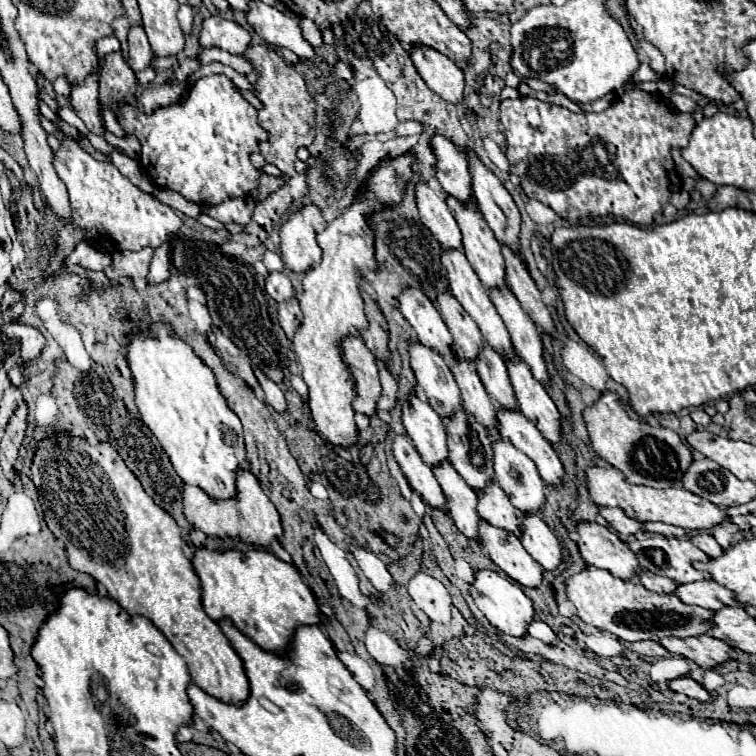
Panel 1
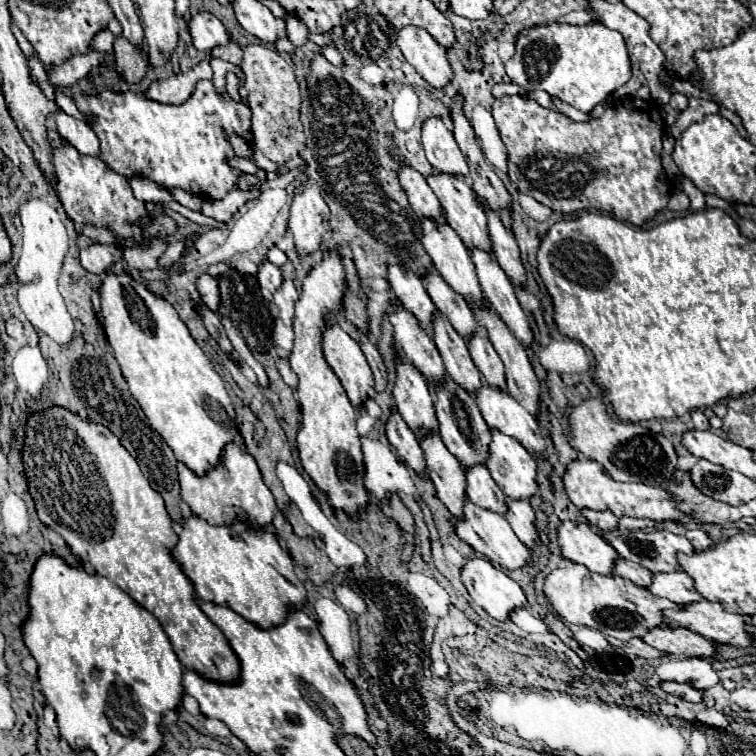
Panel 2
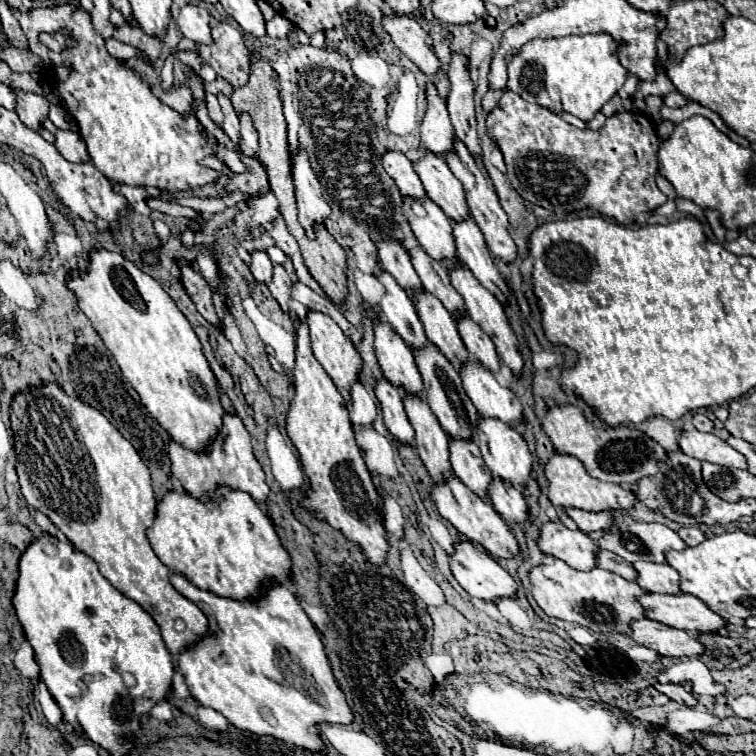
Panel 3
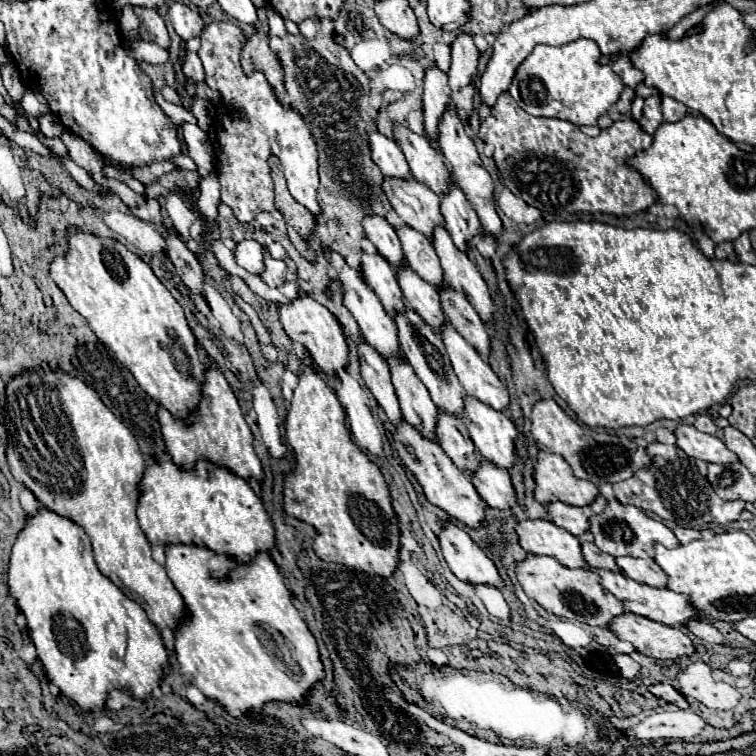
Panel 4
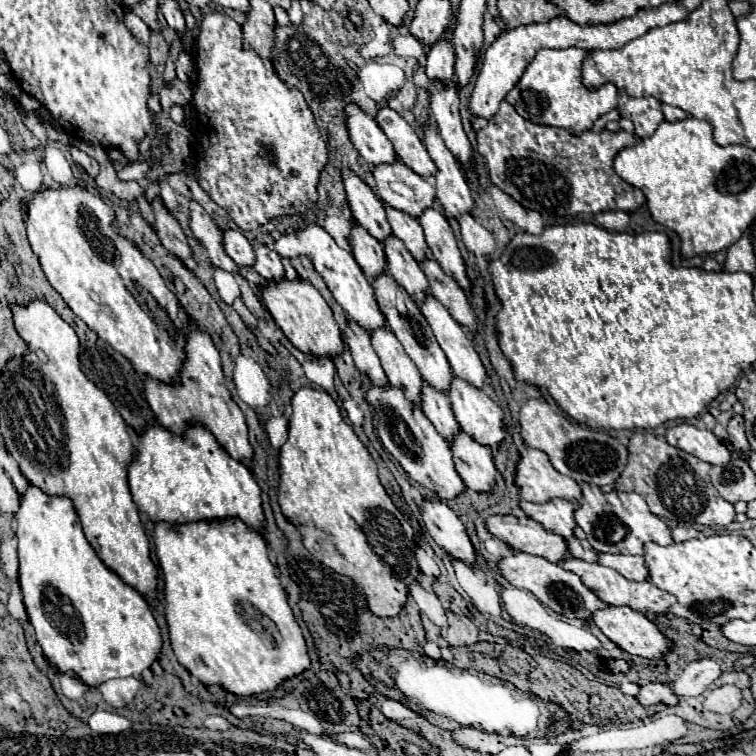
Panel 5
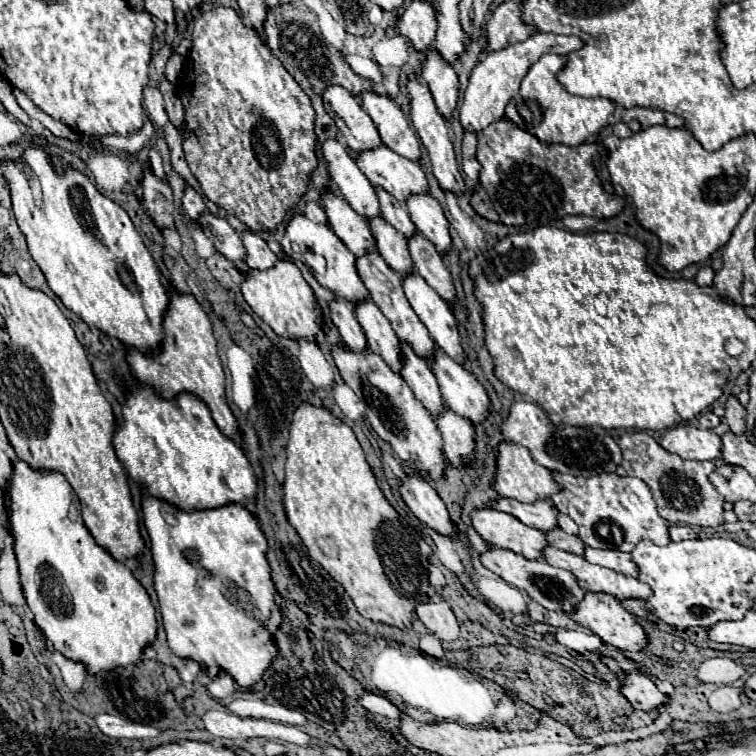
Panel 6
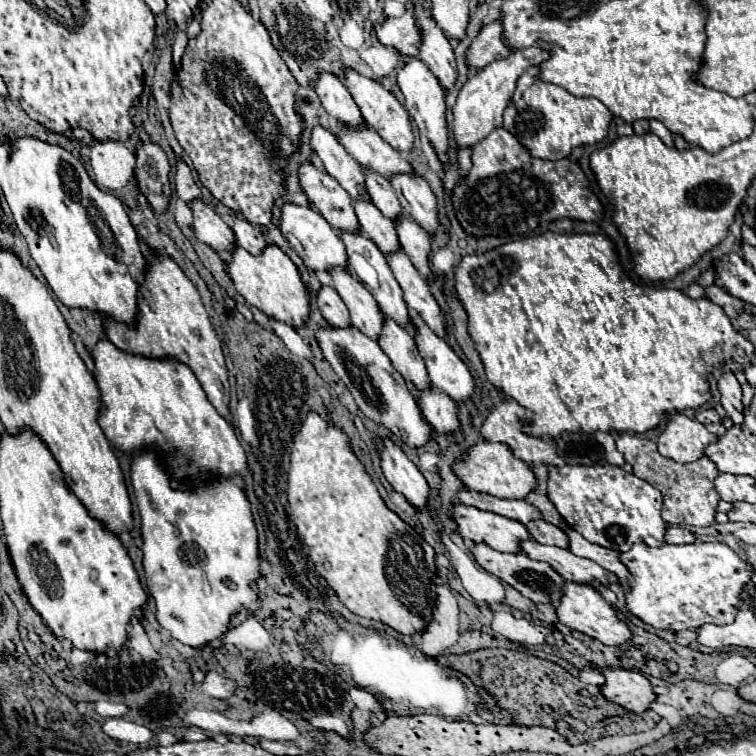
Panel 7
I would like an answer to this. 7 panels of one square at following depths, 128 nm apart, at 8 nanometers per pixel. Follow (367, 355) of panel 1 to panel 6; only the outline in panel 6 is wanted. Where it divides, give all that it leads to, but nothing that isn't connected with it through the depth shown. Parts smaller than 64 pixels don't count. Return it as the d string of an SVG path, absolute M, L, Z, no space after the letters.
M278 260L268 270L248 270L244 272L244 280L240 284L242 296L248 302L248 306L266 322L272 326L272 330L278 336L286 338L308 338L316 340L320 326L316 324L316 298L312 288L302 278L300 270L292 260Z

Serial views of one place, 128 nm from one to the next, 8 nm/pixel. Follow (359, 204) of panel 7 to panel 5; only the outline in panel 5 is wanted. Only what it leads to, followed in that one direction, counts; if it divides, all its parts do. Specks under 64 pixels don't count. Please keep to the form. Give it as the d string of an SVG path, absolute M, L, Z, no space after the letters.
M390 234L384 240L384 254L386 254L386 268L388 274L414 298L414 302L422 302L424 294L428 292L428 280L420 270L414 256L404 248L404 242Z

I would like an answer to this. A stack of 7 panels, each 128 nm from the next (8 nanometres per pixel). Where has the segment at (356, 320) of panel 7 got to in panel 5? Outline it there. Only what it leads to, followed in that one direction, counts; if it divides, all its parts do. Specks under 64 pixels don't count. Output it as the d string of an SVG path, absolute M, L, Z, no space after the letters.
M386 326L372 330L370 336L372 336L372 348L382 362L388 382L396 388L402 388L404 394L408 396L408 400L412 400L414 404L420 404L422 376L420 376L416 364L404 352L404 346Z

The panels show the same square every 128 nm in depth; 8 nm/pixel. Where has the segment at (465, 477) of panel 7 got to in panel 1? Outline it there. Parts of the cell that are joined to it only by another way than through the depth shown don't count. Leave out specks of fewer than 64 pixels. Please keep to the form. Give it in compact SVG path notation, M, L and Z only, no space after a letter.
M588 466L586 468L586 484L588 484L588 500L596 506L614 506L624 510L628 518L646 522L646 520L660 520L672 526L680 526L686 530L704 530L712 528L716 524L722 524L726 520L724 508L716 506L688 490L682 488L650 488L650 486L636 486L628 484L624 480L624 474L616 468L600 468L600 466Z

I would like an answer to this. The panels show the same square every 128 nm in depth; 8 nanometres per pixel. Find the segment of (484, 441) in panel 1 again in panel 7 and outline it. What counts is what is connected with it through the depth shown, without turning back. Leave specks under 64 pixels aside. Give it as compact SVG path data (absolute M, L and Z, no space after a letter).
M342 230L342 232L338 232L338 236L340 236L340 240L346 246L348 272L352 276L357 277L363 286L374 296L374 300L378 302L380 310L388 318L396 320L400 326L404 326L404 328L408 328L412 332L412 326L408 324L408 306L406 306L406 302L402 298L402 290L400 290L398 282L396 282L390 266L386 264L384 254L378 250L378 246L370 238L366 238L362 232L346 232L346 230Z

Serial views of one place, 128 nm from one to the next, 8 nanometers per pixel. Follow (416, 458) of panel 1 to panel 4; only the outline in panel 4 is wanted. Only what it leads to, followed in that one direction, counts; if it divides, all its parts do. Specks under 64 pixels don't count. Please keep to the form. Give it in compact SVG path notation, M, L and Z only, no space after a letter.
M366 342L358 344L358 358L360 358L360 374L366 382L368 390L374 394L378 404L384 408L386 416L392 424L396 424L402 418L398 398L390 380L390 370L386 360Z

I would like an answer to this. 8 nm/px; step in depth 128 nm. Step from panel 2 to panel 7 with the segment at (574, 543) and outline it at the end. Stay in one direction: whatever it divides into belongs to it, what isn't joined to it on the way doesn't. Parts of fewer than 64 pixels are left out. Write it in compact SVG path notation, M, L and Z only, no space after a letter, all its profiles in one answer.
M452 504L450 516L456 522L456 532L462 538L484 542L498 552L520 552L518 542L530 538L524 524L472 506Z

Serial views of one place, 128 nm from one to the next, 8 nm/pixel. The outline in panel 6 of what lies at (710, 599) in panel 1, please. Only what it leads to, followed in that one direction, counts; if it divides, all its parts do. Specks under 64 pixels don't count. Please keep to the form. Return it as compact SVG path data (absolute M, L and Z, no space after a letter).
M586 546L584 558L590 564L598 564L598 566L616 570L616 572L620 572L624 576L634 576L634 578L638 576L638 568L630 560L630 554L624 554L624 552L618 552L618 550L596 550L596 548Z

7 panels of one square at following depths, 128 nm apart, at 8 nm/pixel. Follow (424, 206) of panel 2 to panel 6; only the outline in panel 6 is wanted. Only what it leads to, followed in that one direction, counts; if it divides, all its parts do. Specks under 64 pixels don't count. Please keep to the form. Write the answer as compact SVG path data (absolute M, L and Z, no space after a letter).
M338 84L324 88L322 102L354 152L370 150L382 144L370 116L362 110L360 104L356 104L354 96L346 88Z

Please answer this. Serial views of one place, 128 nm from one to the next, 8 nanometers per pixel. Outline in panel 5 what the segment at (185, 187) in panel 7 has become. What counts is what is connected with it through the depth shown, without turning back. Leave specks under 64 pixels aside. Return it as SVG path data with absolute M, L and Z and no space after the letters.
M190 200L190 230L194 232L194 236L204 244L204 248L208 250L208 256L212 260L214 266L228 270L228 272L238 272L242 274L250 284L256 284L258 288L266 284L266 280L262 276L256 276L256 272L246 272L244 268L240 268L222 248L222 232L220 228L214 224L214 220L206 214L206 210L196 202Z

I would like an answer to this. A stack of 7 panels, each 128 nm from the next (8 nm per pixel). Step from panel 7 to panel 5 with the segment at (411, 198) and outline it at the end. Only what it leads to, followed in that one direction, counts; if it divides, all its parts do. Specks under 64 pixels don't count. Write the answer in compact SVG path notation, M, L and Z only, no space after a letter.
M426 208L420 214L418 222L424 230L426 244L432 250L432 256L442 266L442 270L448 276L452 276L462 288L468 288L470 280L464 274L464 262L462 262L456 238L452 234L452 228L450 228L448 220L444 218L444 214L434 210L434 208Z

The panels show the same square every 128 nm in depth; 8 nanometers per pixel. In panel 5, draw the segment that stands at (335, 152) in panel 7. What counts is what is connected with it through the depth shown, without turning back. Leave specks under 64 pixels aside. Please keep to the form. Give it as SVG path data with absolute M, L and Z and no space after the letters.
M342 168L342 182L346 188L348 204L352 210L352 216L358 224L368 228L376 240L384 240L392 234L390 224L386 220L386 212L374 190L350 168Z

